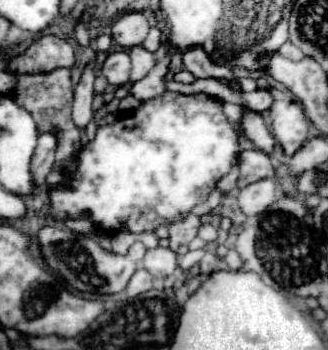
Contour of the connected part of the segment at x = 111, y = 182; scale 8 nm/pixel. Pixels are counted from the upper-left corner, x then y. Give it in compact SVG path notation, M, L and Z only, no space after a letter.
M165 90L163 94L141 102L133 112L119 116L113 124L99 126L95 138L79 150L79 162L75 162L75 174L67 178L63 170L51 170L47 174L49 190L49 216L67 220L91 220L103 232L155 232L159 226L181 222L193 210L193 206L207 200L217 180L229 174L239 154L239 132L223 112L223 102L209 94L179 94Z

